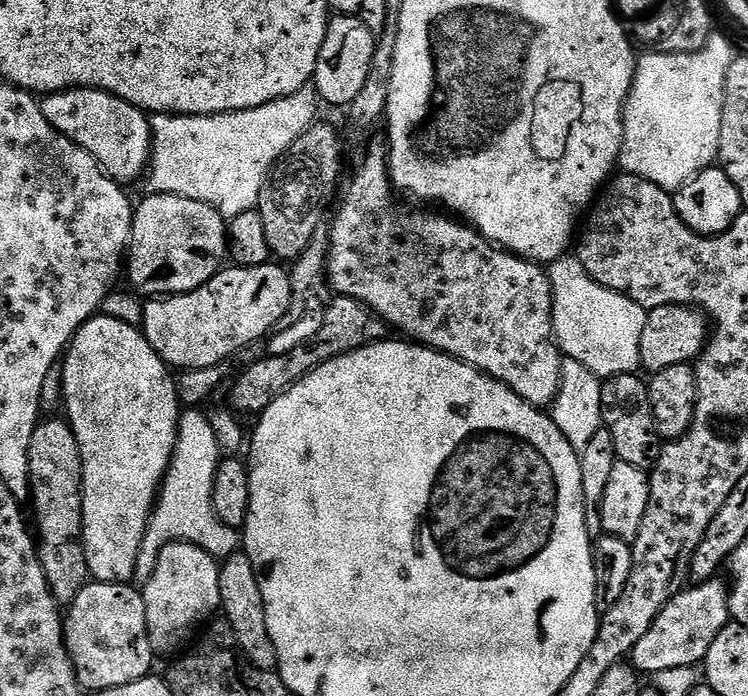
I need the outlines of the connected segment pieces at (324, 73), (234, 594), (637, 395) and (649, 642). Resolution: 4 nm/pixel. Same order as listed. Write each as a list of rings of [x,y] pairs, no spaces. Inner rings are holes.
[[[333,15],[328,21],[326,38],[322,42],[322,50],[318,54],[318,66],[314,77],[317,97],[336,108],[347,109],[358,98],[362,86],[366,86],[366,78],[370,74],[372,59],[376,53],[377,37],[360,21],[359,15]]]
[[[237,550],[219,565],[221,578],[221,602],[223,619],[234,630],[236,646],[249,664],[267,672],[273,671],[278,662],[274,642],[270,642],[270,630],[266,630],[266,606],[262,602],[262,590],[258,590],[258,578],[254,566],[243,551]]]
[[[624,372],[621,376],[609,376],[603,381],[602,418],[603,427],[608,428],[610,438],[614,438],[616,459],[648,470],[660,457],[662,441],[654,422],[648,384],[640,381],[638,377],[639,375],[631,372]]]
[[[713,578],[704,584],[685,587],[654,618],[650,630],[642,634],[642,642],[634,646],[630,663],[641,674],[655,674],[676,667],[696,668],[703,665],[714,638],[730,622],[728,594],[730,591],[723,579]]]

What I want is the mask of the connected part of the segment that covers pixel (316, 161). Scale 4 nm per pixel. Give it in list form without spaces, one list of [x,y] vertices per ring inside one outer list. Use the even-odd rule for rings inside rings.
[[[311,124],[276,161],[260,196],[258,211],[266,226],[266,242],[270,242],[272,256],[277,261],[297,260],[311,246],[314,234],[321,231],[323,224],[320,223],[328,207],[330,212],[337,199],[339,184],[340,136],[332,124]]]

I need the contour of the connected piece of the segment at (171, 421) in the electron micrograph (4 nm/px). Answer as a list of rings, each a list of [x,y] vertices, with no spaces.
[[[103,314],[93,316],[73,334],[62,368],[63,364],[66,419],[82,458],[82,530],[88,574],[102,584],[126,584],[136,580],[140,547],[164,475],[172,465],[182,415],[178,380],[137,325]]]

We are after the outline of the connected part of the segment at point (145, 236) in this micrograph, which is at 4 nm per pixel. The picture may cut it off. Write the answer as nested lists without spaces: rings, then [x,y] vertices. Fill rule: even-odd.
[[[148,194],[132,213],[132,241],[126,249],[126,276],[148,298],[177,296],[201,288],[226,260],[226,220],[206,202],[174,194]]]

